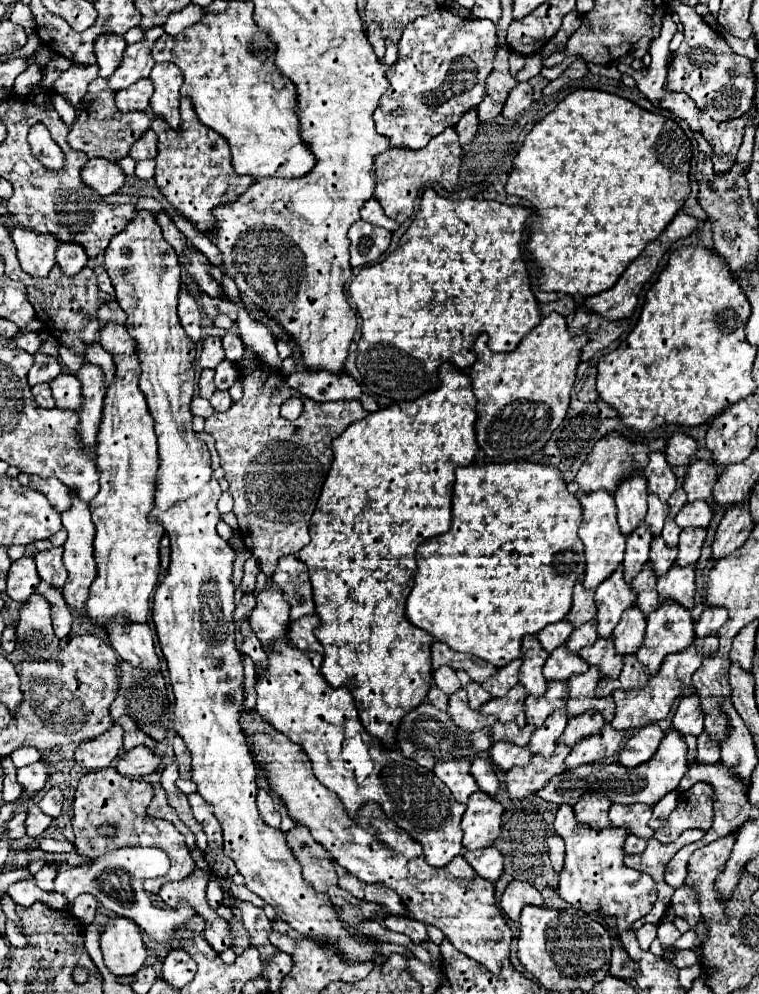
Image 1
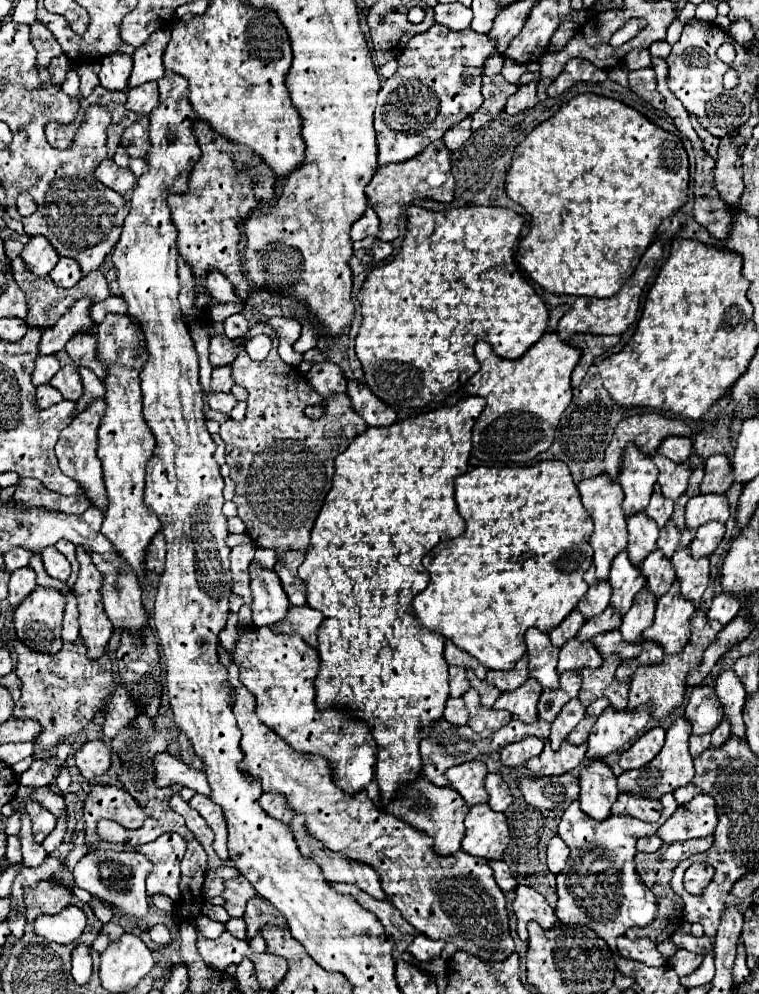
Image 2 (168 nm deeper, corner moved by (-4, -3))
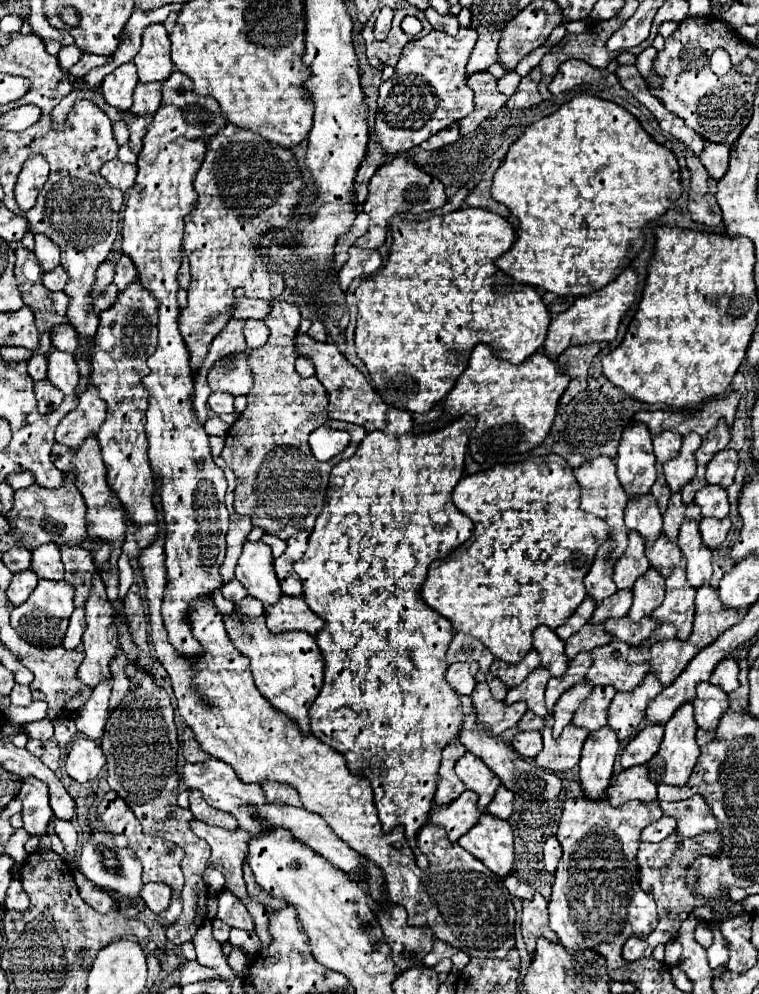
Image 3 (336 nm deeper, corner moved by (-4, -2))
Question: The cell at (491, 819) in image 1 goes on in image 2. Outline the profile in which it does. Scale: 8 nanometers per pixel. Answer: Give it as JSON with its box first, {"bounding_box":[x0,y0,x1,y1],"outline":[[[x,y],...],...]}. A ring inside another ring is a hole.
{"bounding_box":[461,804,511,860],"outline":[[[477,804],[469,810],[465,818],[465,828],[467,832],[461,840],[463,852],[487,860],[503,858],[503,852],[511,838],[505,814],[493,812],[487,804]]]}

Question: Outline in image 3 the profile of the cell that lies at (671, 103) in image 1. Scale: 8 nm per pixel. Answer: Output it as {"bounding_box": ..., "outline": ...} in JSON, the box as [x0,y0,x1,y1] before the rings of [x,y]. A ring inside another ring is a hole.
{"bounding_box":[701,141,729,179],"outline":[[[705,141],[703,153],[701,153],[701,163],[705,165],[705,169],[711,173],[713,179],[721,179],[723,173],[727,171],[727,163],[729,163],[729,147],[725,145],[715,145],[711,141]]]}

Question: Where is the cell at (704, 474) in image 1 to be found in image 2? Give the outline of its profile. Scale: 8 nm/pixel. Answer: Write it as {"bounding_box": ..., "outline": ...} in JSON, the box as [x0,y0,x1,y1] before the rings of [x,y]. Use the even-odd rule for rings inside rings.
{"bounding_box":[701,454,733,494],"outline":[[[715,454],[705,462],[705,476],[701,482],[703,494],[725,494],[733,484],[731,460],[725,454]]]}

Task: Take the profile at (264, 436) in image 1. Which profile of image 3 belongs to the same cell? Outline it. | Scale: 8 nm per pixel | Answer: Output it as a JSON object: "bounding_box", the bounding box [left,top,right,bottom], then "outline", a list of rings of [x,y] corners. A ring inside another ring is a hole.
{"bounding_box":[221,301,365,541],"outline":[[[271,301],[271,309],[269,315],[263,319],[263,323],[267,325],[267,329],[271,331],[267,343],[259,349],[253,349],[251,355],[247,357],[247,365],[253,373],[253,387],[247,393],[249,405],[247,409],[239,415],[239,419],[231,425],[231,429],[227,431],[227,439],[225,439],[225,447],[221,451],[221,457],[225,459],[227,467],[235,473],[237,477],[237,487],[235,487],[235,511],[239,515],[249,515],[251,523],[255,527],[261,527],[265,533],[275,535],[283,541],[287,541],[291,535],[307,529],[313,529],[315,517],[321,513],[321,507],[325,503],[325,493],[327,493],[327,485],[329,485],[329,473],[333,469],[333,465],[337,465],[341,459],[347,459],[349,455],[353,455],[357,451],[357,445],[363,441],[365,437],[365,429],[361,425],[351,425],[345,421],[335,421],[327,417],[327,391],[323,389],[323,385],[319,383],[317,377],[301,377],[295,371],[295,333],[299,327],[299,307],[285,303],[285,301]],[[317,427],[333,427],[333,429],[341,429],[347,431],[351,435],[351,443],[347,445],[347,449],[343,453],[339,453],[337,457],[321,463],[315,459],[315,455],[311,453],[309,447],[309,435],[311,431],[315,431]]]}

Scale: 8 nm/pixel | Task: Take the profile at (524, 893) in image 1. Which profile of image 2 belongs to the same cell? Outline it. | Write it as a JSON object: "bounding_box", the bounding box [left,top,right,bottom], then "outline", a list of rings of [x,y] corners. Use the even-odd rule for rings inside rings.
{"bounding_box":[513,886,557,942],"outline":[[[519,886],[515,890],[515,900],[513,900],[513,910],[517,916],[517,936],[527,942],[529,934],[527,934],[527,922],[535,920],[543,926],[543,930],[551,930],[551,926],[555,926],[557,918],[553,908],[547,904],[547,900],[531,890],[529,886]]]}

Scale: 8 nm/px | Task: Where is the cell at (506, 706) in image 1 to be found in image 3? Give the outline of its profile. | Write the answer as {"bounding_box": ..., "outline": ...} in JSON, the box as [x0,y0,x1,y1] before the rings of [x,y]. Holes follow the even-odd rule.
{"bounding_box":[505,667,549,715],"outline":[[[543,667],[535,669],[521,685],[511,687],[507,691],[505,703],[507,705],[513,705],[517,701],[525,701],[527,703],[527,709],[531,713],[535,713],[535,715],[547,715],[545,699],[543,699],[543,691],[547,687],[547,681],[549,681],[549,671],[543,669]]]}

